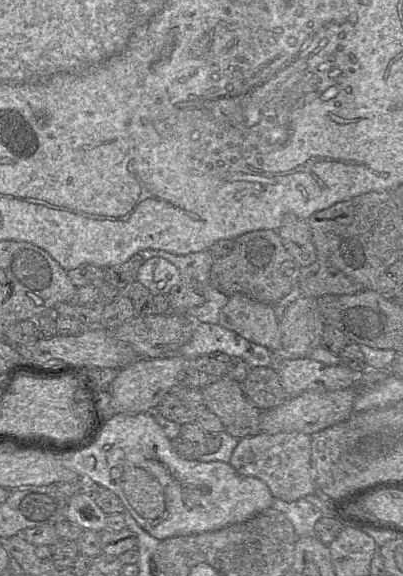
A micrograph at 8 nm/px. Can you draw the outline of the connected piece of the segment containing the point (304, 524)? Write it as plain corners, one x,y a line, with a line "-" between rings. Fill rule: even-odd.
274,498
272,507
289,519
297,537
314,535
314,525
323,516
322,512
305,498
291,502

